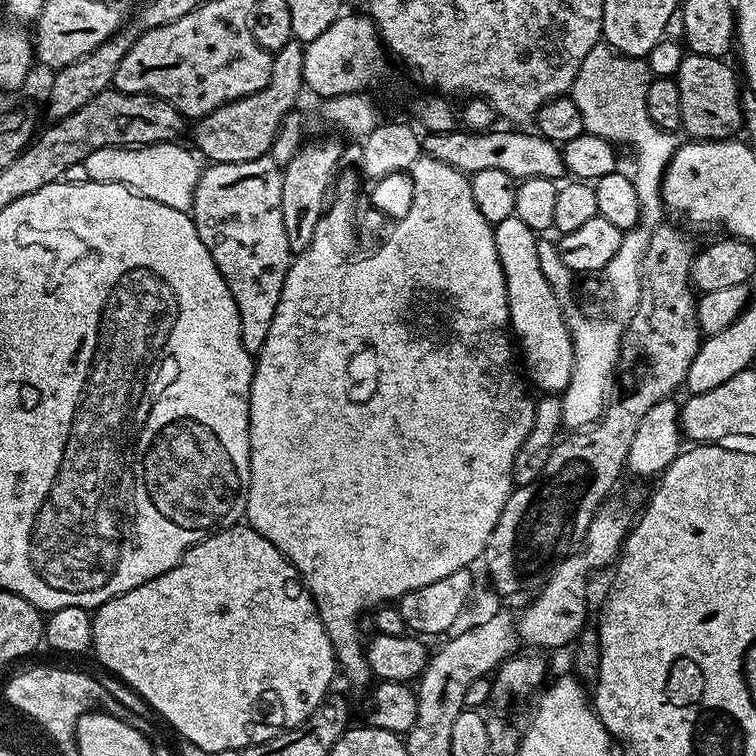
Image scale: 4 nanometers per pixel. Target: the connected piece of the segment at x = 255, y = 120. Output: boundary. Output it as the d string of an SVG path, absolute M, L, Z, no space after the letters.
M293 38L288 47L279 51L279 59L272 70L272 83L246 98L238 98L229 104L223 104L213 110L209 116L201 116L195 121L196 129L192 132L191 143L195 151L205 161L213 164L226 162L250 162L254 158L269 155L271 144L278 134L279 124L287 118L288 113L297 107L296 99L302 91L304 48L299 40Z

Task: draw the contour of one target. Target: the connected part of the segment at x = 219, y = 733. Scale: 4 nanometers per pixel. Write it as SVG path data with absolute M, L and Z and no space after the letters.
M247 526L224 528L213 532L202 542L184 551L184 557L166 574L158 574L158 578L150 578L142 582L142 586L134 586L126 594L118 594L100 605L91 613L92 646L91 651L109 668L111 675L132 688L152 708L153 713L161 716L178 735L187 743L198 746L206 754L218 754L222 750L243 750L251 744L261 744L274 738L279 732L296 728L329 695L328 687L332 679L337 679L338 669L336 655L330 646L330 638L326 634L326 626L322 626L322 618L316 609L312 595L308 593L296 568L276 549L262 534Z

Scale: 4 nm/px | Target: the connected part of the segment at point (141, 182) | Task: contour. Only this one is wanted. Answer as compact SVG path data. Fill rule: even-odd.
M169 142L138 144L131 148L106 146L102 150L94 150L94 154L84 160L86 174L94 182L121 184L139 196L162 202L162 206L188 212L194 202L194 190L200 181L202 160L191 147L183 148L182 145L180 142Z

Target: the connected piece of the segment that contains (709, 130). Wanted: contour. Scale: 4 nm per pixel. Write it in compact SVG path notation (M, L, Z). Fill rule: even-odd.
M685 55L675 75L681 96L682 128L694 140L726 140L741 131L744 115L740 109L741 85L736 85L732 68L715 56Z

